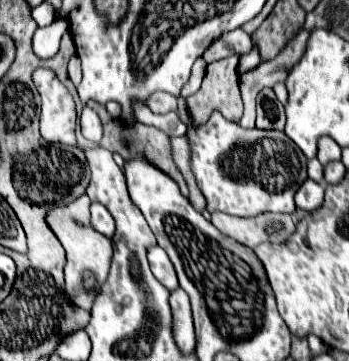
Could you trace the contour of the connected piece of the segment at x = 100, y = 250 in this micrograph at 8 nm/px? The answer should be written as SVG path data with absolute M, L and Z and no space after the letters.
M83 194L75 202L53 208L47 214L47 224L55 230L57 238L67 250L67 264L65 264L65 290L75 306L81 306L85 310L91 310L91 304L95 296L99 294L105 278L109 276L109 262L113 256L113 242L111 238L105 238L103 234L97 234L93 226L89 226L89 206L91 200Z

